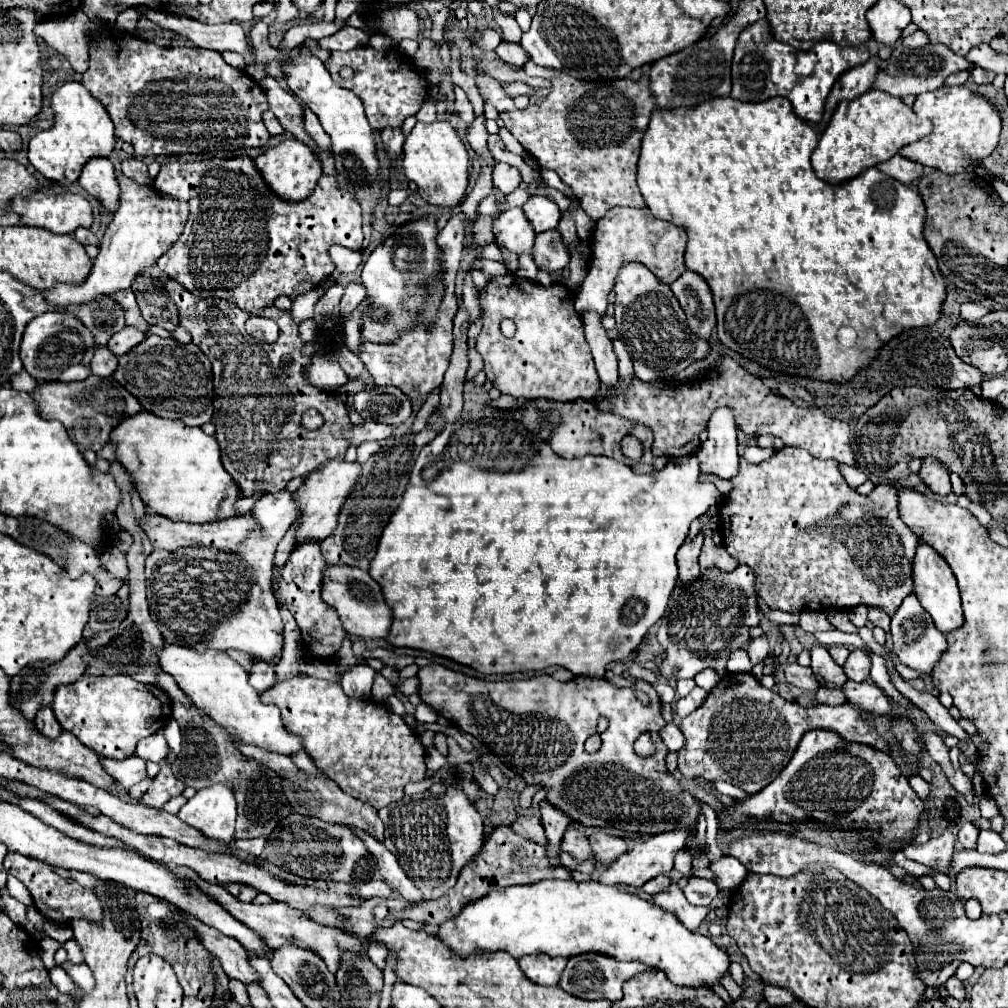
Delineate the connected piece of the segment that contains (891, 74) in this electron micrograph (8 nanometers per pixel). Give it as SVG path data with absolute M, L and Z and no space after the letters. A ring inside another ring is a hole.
M895 44L893 46L893 54L889 58L889 64L887 68L881 68L875 76L875 82L873 82L873 88L875 90L883 90L895 98L903 98L907 94L913 94L913 96L919 96L921 92L931 92L931 90L937 90L943 86L945 78L953 72L959 72L959 70L971 70L973 64L967 62L963 56L955 54L949 46L943 46L943 44L927 44L923 48L905 48L903 44ZM937 58L941 62L941 68L937 70Z

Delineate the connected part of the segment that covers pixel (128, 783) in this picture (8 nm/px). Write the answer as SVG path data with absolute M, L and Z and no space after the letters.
M137 756L125 758L125 760L101 758L101 766L123 788L131 788L133 784L137 784L145 778L145 760L141 760Z

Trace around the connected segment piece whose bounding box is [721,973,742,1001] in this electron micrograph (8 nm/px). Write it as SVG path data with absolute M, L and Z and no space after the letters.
M730 973L721 978L721 983L733 1000L737 1001L742 997L742 988L731 978Z

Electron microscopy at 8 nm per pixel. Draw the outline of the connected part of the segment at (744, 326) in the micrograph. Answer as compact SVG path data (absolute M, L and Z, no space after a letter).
M719 98L717 102L705 102L705 106L697 106L697 110L655 110L643 136L637 184L655 218L667 220L687 232L689 240L685 266L691 272L697 272L713 292L717 310L717 338L721 344L779 374L795 374L799 378L845 384L851 382L859 370L869 368L885 342L899 336L903 330L935 324L941 316L941 304L945 302L947 292L941 272L933 270L933 266L937 268L937 260L933 260L935 256L923 238L925 206L921 196L909 186L881 174L877 168L869 168L849 182L831 186L819 180L809 164L815 146L815 128L801 122L785 98L771 98L765 104L745 104L733 98Z

